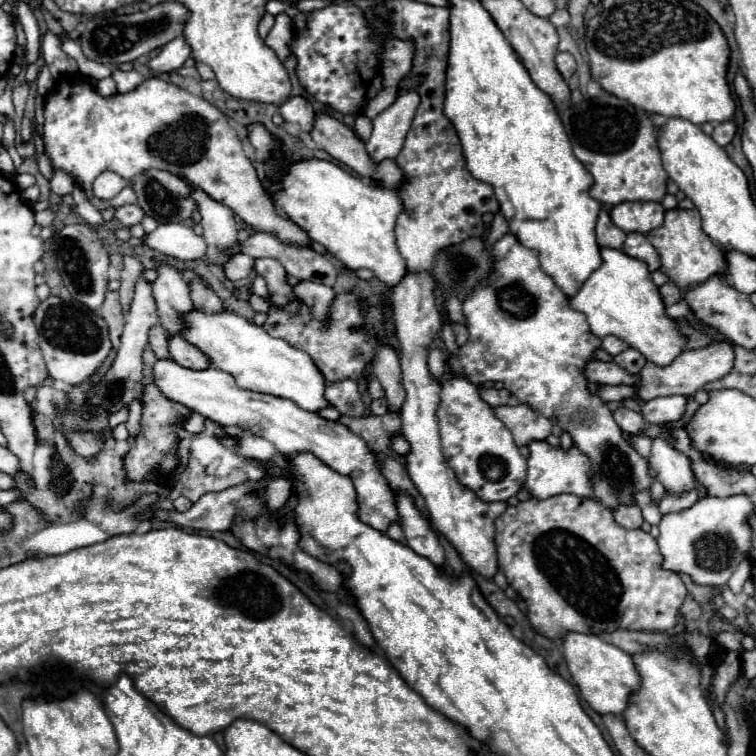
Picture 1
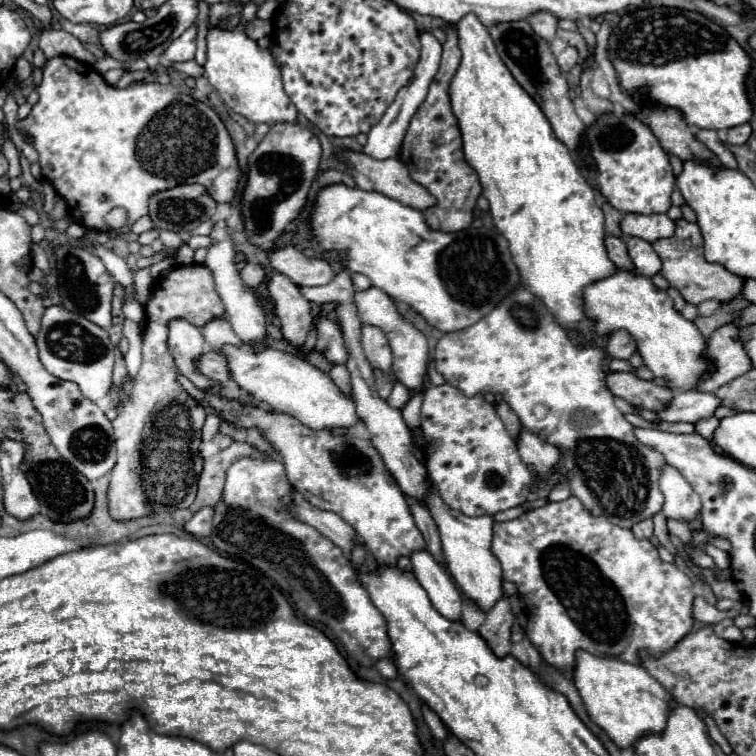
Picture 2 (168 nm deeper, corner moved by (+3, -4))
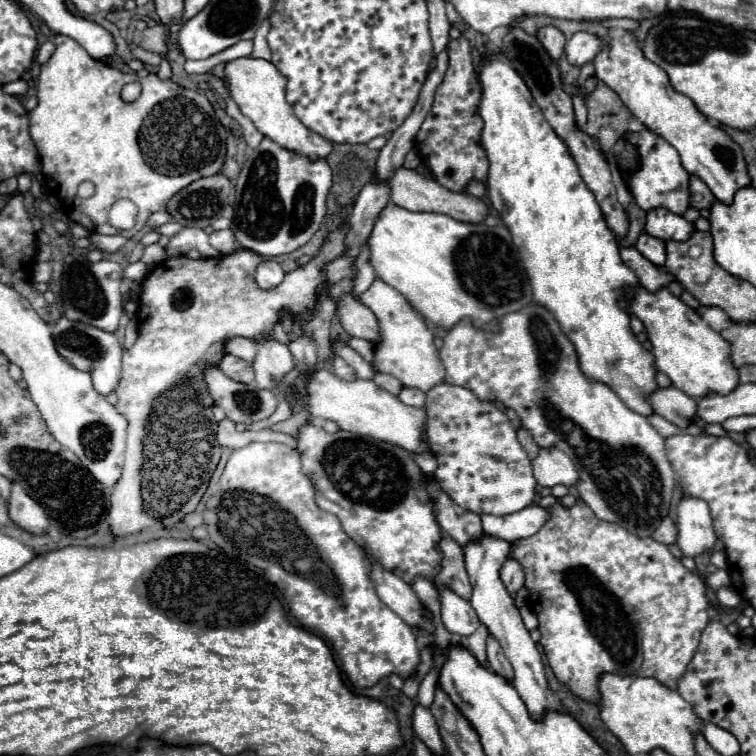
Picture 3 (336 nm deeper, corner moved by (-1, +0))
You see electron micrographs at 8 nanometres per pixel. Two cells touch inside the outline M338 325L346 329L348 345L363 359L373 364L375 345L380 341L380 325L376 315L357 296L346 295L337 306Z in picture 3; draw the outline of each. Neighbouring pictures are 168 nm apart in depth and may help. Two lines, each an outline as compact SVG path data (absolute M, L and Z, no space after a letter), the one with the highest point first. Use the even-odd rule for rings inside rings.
M346 295L337 306L338 325L346 329L346 337L360 338L377 345L380 341L380 325L376 315L366 305L358 301L357 296Z
M348 337L348 345L352 347L363 359L368 363L373 364L375 356L375 346L370 341L365 341L360 338Z

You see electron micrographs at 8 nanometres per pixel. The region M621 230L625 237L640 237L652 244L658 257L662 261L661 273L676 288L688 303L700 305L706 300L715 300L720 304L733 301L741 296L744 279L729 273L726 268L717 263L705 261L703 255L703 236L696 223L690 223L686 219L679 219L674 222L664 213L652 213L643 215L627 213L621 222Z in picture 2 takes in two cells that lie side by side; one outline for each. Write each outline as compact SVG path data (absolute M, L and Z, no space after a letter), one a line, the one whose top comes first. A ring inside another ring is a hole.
M627 213L621 222L621 230L625 237L640 237L648 243L659 239L670 238L676 232L676 222L664 213L643 215Z
M686 219L676 221L676 232L670 238L654 241L652 248L655 249L658 257L662 261L661 273L670 283L672 288L676 288L688 303L700 305L706 300L715 300L720 304L733 301L741 296L744 279L729 273L726 268L717 263L705 261L703 255L703 236L696 223L690 223Z

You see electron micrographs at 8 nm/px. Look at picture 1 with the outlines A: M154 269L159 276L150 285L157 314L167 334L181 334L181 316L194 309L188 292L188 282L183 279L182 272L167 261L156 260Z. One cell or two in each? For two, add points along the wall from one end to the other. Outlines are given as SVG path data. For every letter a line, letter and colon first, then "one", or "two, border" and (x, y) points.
A: one

